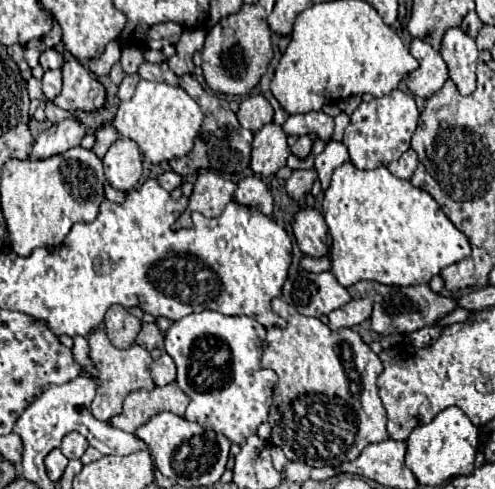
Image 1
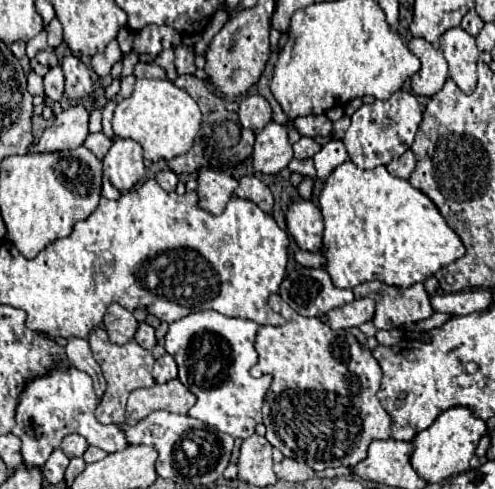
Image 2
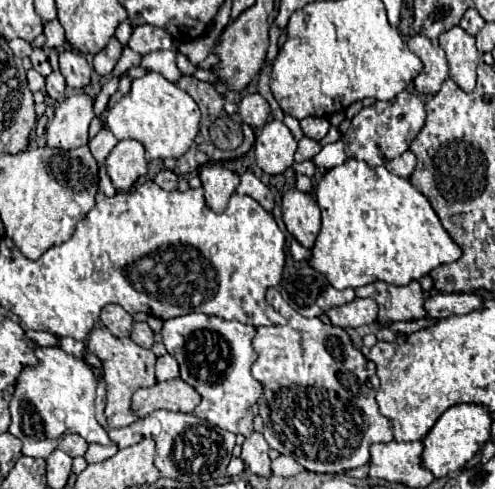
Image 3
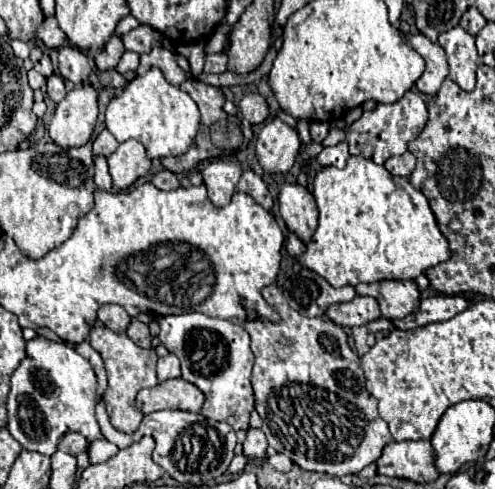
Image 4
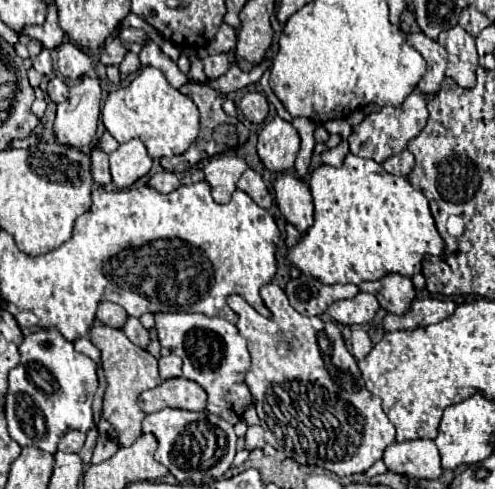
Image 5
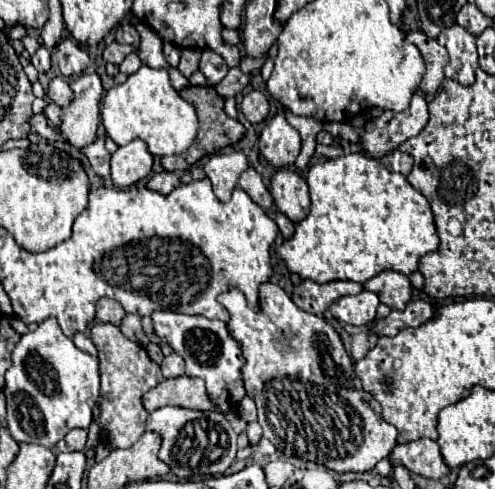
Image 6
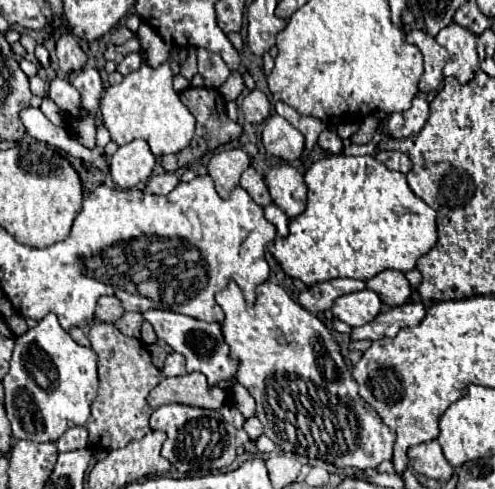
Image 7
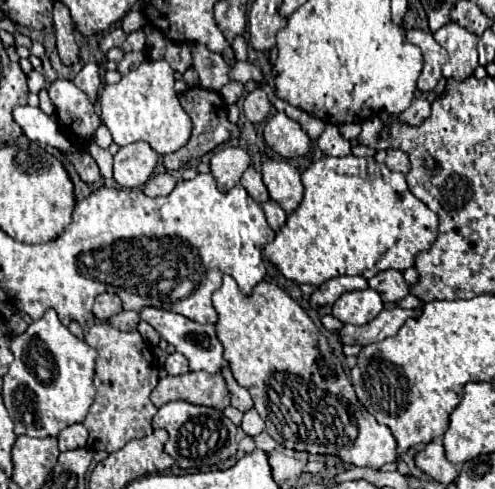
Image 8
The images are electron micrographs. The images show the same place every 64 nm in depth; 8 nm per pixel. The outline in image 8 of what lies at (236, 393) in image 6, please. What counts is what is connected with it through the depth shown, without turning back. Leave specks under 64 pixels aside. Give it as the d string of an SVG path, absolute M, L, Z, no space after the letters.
M142 308L140 318L146 320L150 326L154 326L168 344L172 344L180 354L184 354L188 358L190 370L206 370L210 374L216 374L226 366L226 360L222 358L222 344L218 342L212 324L198 324L180 314L174 314L168 310L158 310L158 308Z

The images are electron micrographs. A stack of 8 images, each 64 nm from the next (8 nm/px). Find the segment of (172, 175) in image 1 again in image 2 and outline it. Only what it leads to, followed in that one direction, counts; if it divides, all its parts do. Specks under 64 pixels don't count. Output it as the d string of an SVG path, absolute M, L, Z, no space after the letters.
M164 170L164 172L160 172L158 176L156 176L156 182L164 188L164 190L174 190L176 188L176 184L178 184L178 176L172 172L172 170Z

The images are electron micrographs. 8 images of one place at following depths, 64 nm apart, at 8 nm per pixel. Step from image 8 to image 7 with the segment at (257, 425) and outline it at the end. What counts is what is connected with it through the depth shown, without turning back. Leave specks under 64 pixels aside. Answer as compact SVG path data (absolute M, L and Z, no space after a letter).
M250 416L250 418L246 418L246 422L244 422L244 430L246 430L246 434L248 434L252 440L256 440L256 438L264 432L264 426L260 424L258 416Z

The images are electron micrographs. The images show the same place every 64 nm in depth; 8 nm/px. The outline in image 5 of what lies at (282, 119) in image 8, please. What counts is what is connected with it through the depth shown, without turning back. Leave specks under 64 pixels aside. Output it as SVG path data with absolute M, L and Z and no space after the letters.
M280 116L272 118L258 134L258 156L272 172L292 170L298 150L300 136L296 128Z

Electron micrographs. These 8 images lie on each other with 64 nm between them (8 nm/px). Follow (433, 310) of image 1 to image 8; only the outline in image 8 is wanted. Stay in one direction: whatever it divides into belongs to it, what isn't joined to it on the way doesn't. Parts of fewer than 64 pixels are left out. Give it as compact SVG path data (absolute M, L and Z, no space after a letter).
M400 270L378 272L374 278L368 280L368 284L372 290L376 290L382 296L384 302L398 302L410 292Z

